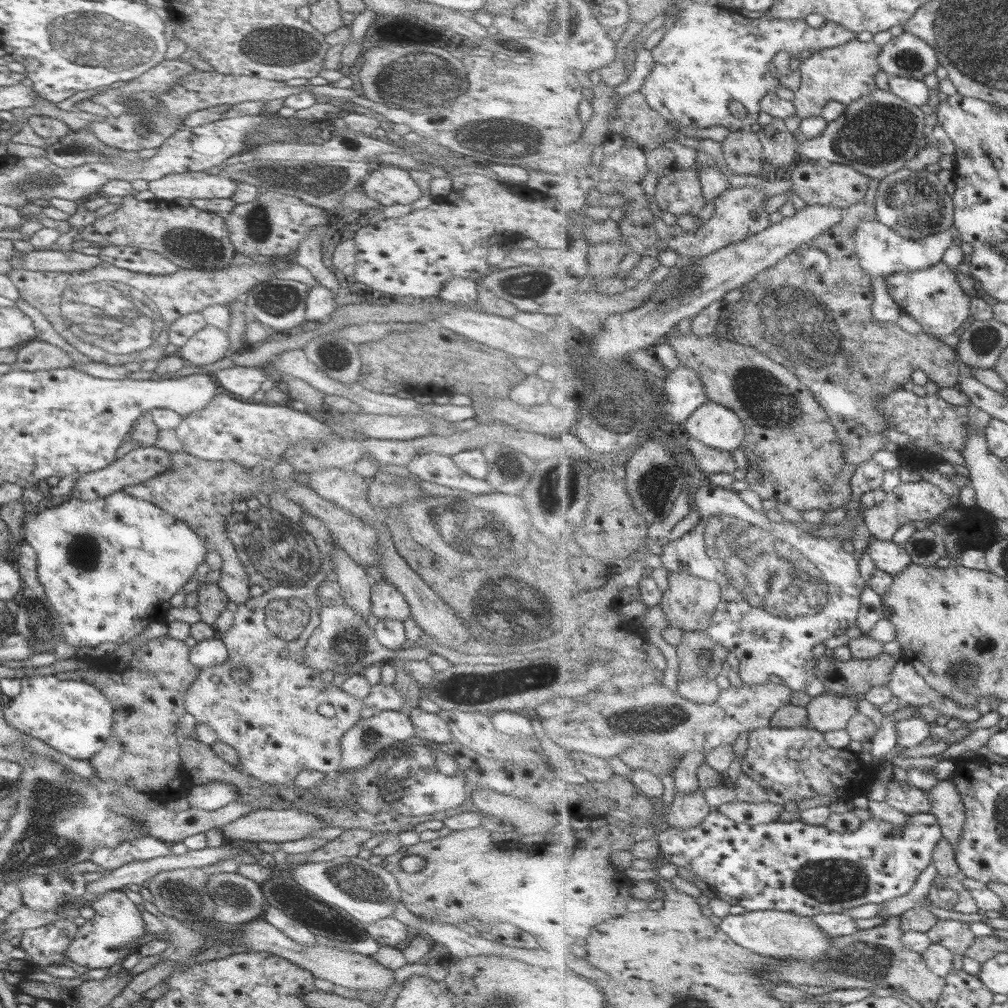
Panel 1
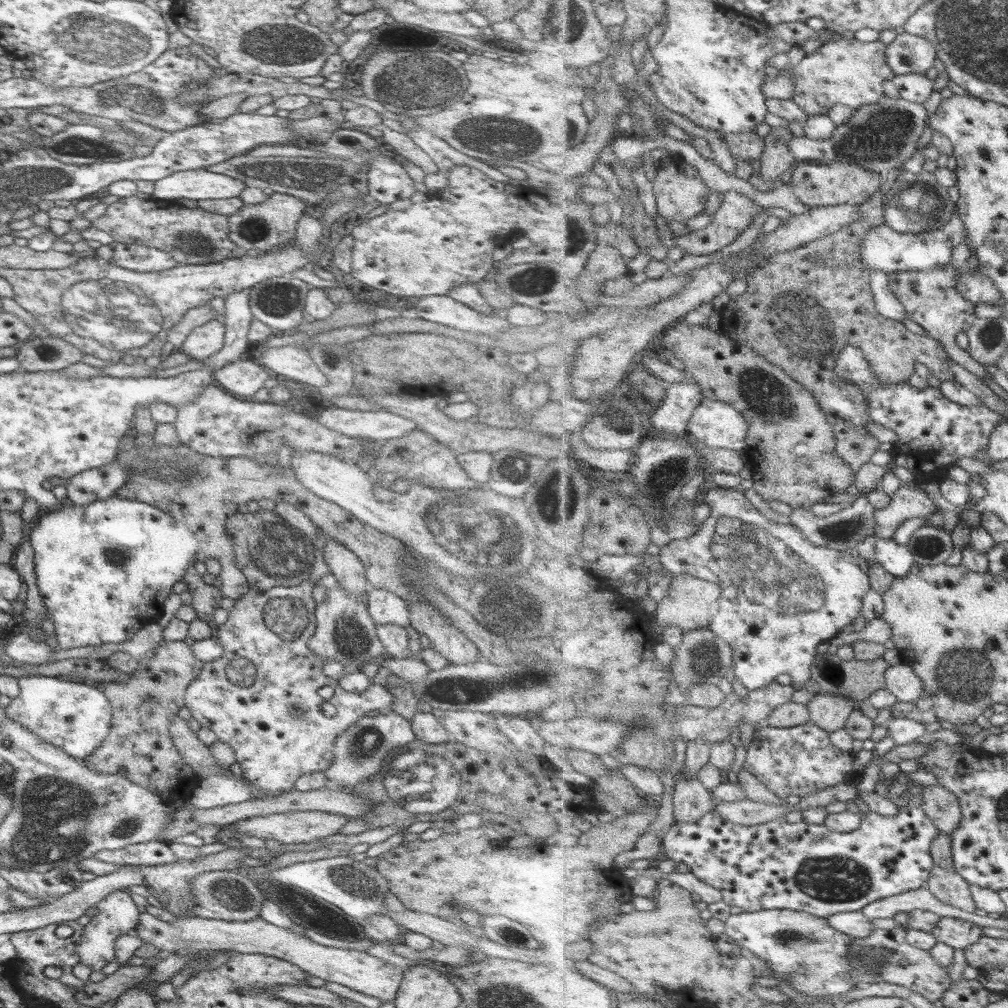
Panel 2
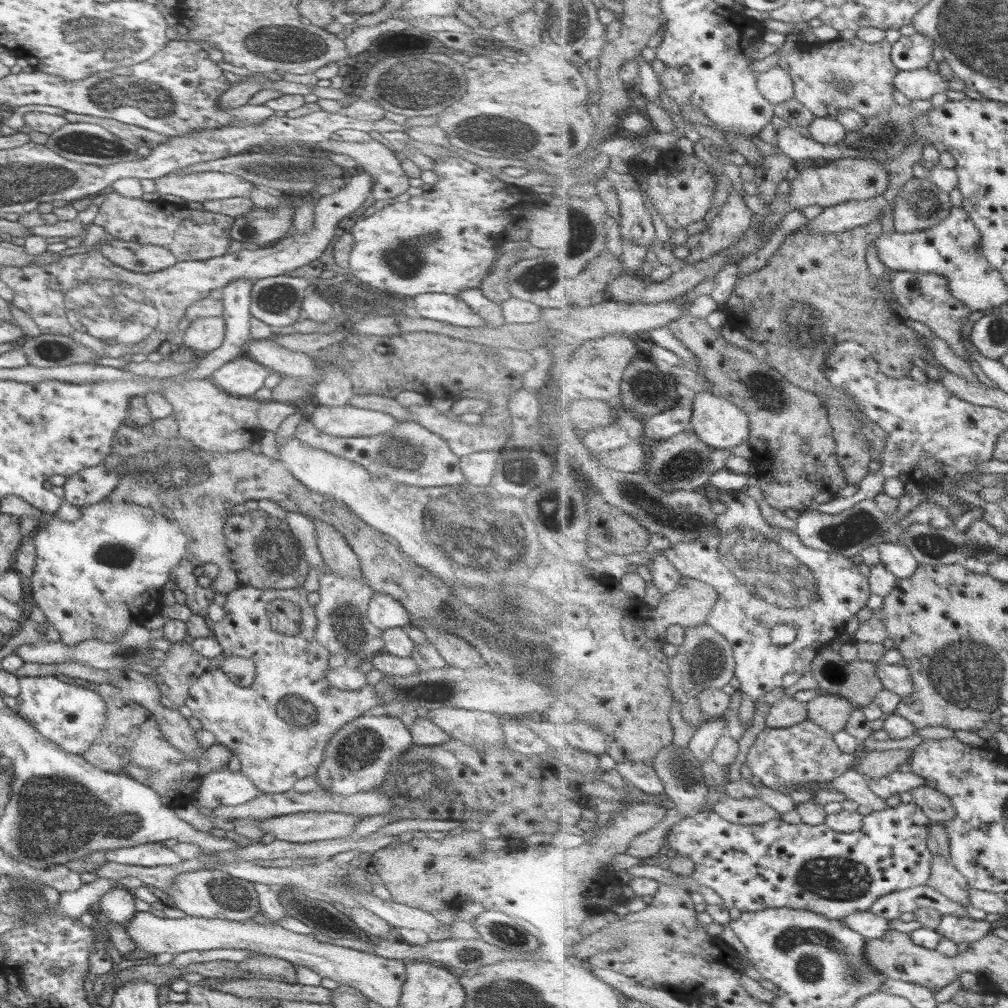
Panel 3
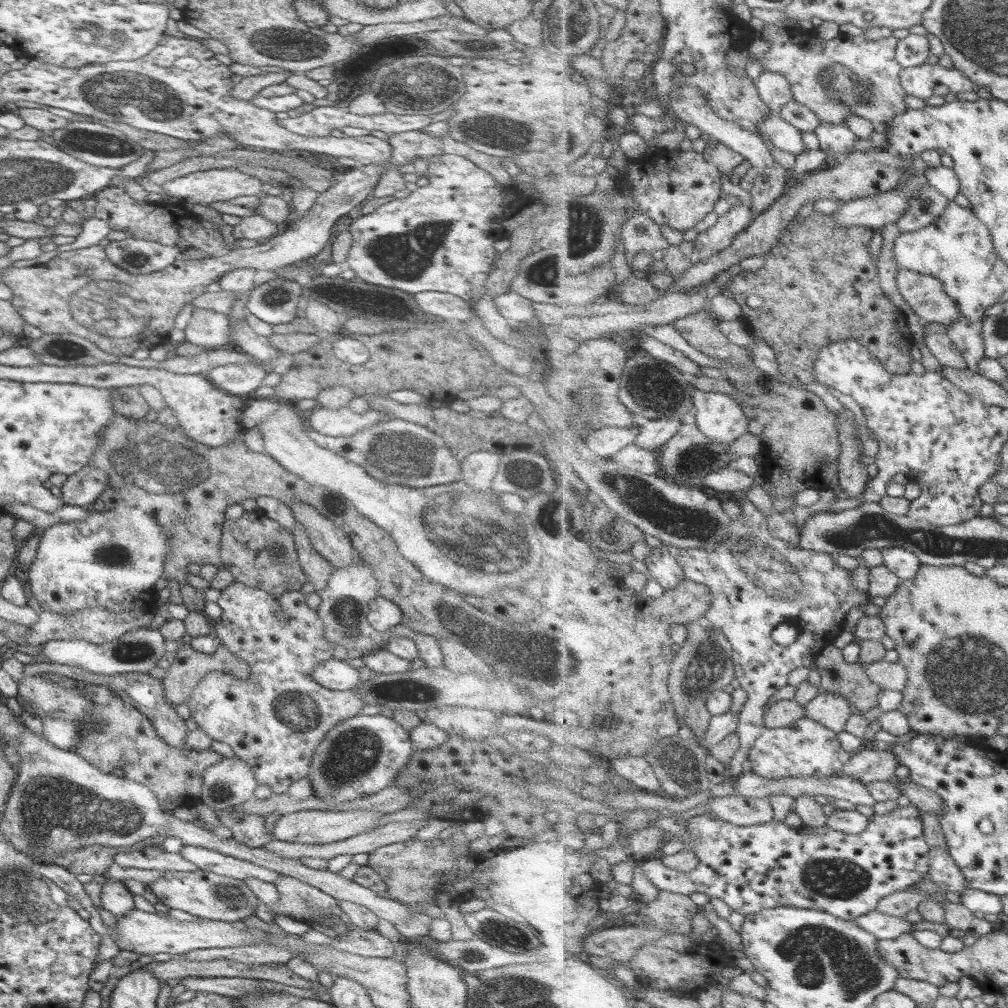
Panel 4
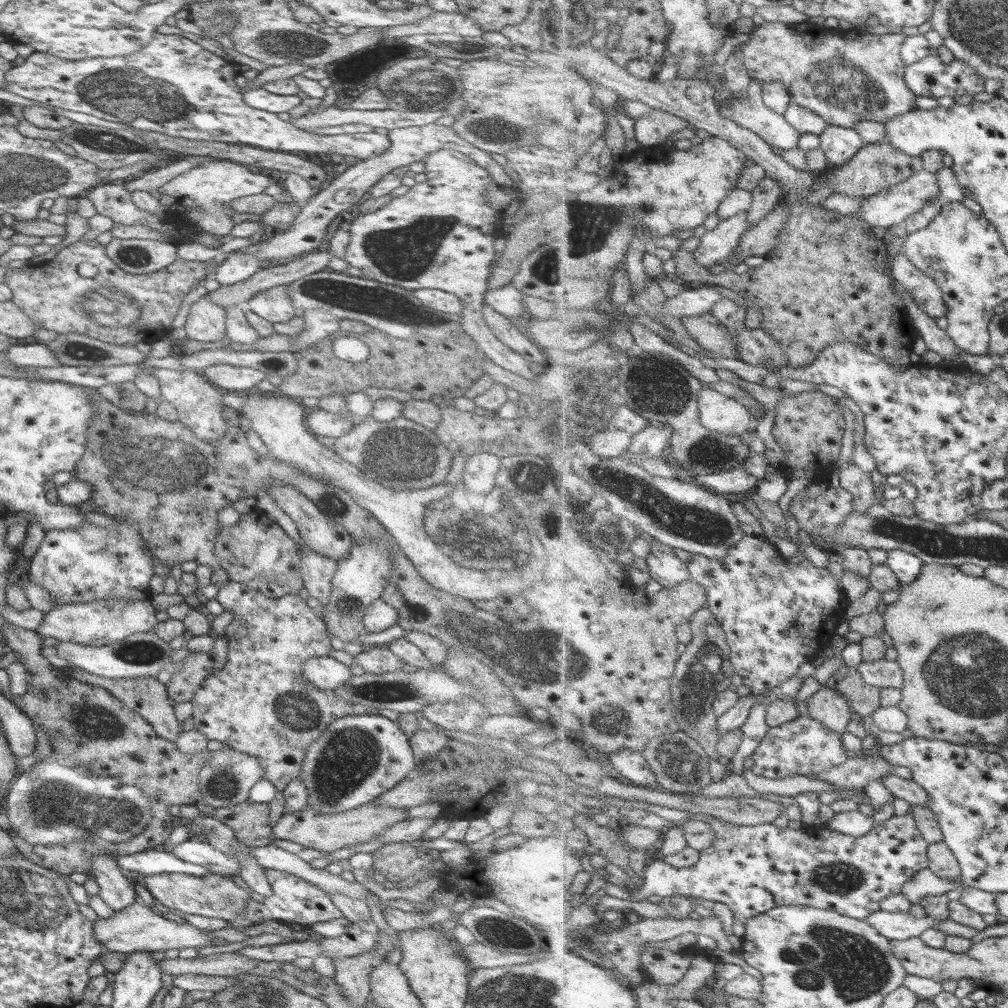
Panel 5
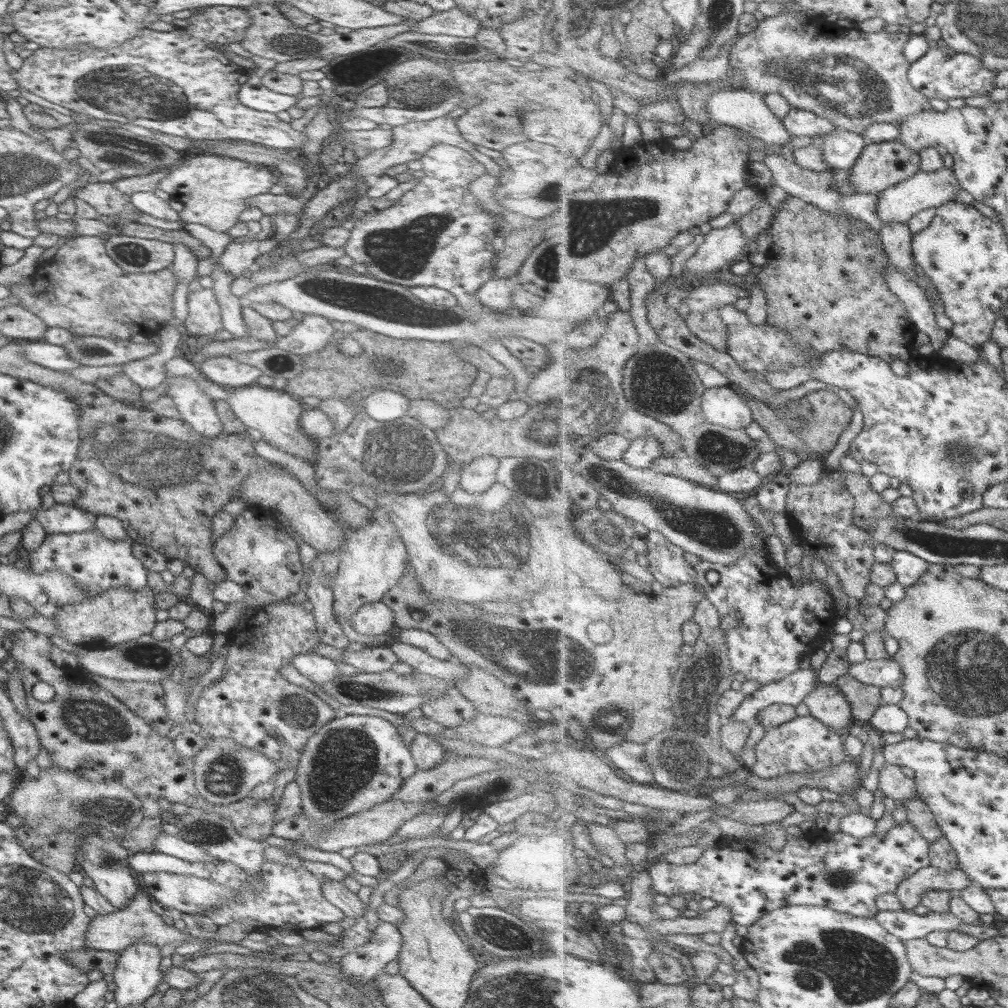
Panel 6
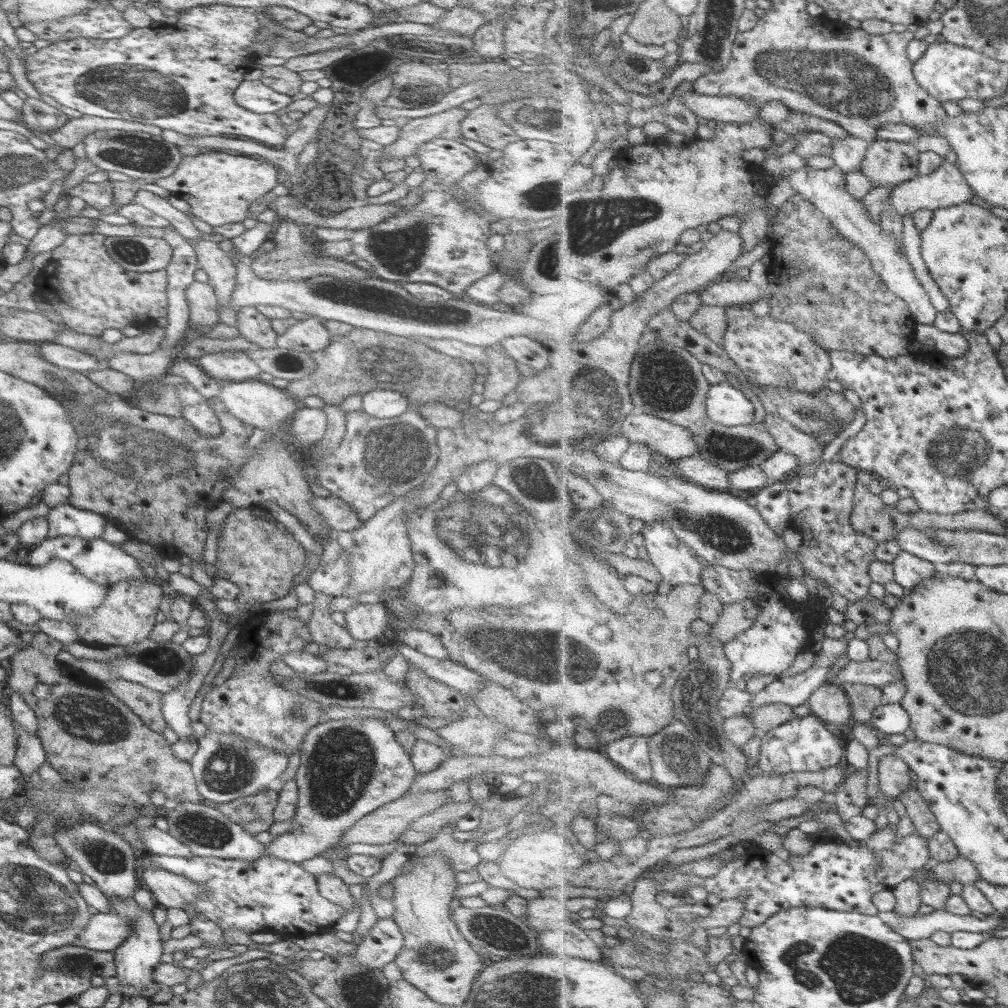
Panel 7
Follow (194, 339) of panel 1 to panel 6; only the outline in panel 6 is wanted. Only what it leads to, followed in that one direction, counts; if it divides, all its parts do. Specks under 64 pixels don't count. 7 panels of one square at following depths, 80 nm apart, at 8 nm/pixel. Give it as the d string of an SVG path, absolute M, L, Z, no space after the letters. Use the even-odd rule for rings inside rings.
M199 287L199 290L189 293L186 305L188 313L183 324L186 336L198 336L201 340L206 340L221 330L220 308L212 289Z

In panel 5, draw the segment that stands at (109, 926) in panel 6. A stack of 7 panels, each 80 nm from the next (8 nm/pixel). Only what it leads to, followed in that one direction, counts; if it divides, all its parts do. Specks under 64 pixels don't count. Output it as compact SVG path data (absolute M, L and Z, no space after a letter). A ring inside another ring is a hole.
M137 898L128 907L114 912L110 917L96 919L92 924L92 933L94 939L102 944L109 952L121 952L129 954L137 951L166 951L183 948L201 948L210 942L220 940L211 938L208 933L199 930L186 922L174 923L162 917L155 915L149 907L146 907L142 900Z

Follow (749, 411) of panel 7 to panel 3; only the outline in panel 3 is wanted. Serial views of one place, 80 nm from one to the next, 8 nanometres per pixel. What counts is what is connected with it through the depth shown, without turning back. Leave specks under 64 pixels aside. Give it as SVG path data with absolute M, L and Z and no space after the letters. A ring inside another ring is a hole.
M711 391L694 396L691 428L713 449L730 450L750 440L750 418L736 404Z

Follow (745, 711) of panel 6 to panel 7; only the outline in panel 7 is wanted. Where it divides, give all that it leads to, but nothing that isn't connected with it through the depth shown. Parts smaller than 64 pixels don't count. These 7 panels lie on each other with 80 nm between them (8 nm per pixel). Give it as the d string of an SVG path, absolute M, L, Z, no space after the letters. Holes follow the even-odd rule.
M824 637L822 648L815 656L814 664L810 669L795 676L778 679L767 685L762 691L753 696L747 714L758 706L769 703L785 703L789 706L801 706L827 681L827 676L841 656L848 651L848 641L842 638Z

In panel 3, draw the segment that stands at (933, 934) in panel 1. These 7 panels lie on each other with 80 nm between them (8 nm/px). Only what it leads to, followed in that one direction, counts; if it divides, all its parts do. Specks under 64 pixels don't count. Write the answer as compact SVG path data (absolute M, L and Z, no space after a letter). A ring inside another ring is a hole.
M942 915L941 924L938 926L943 937L961 944L961 942L972 942L985 938L994 928L990 922L972 919L971 917L960 917L957 915Z

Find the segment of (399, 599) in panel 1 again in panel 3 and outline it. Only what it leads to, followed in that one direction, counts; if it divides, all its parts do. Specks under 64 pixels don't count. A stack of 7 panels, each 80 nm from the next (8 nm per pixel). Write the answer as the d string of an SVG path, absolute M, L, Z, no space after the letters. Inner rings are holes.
M374 593L369 598L367 621L379 632L394 627L403 627L409 623L407 611L391 596L384 593Z

